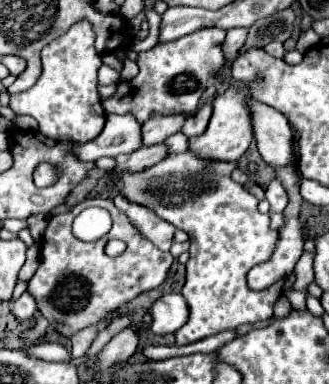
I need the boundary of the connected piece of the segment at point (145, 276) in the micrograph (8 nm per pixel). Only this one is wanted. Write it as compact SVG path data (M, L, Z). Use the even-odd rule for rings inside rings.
M87 198L71 212L51 216L49 226L43 234L41 250L43 250L41 264L35 276L31 278L27 292L35 298L39 312L65 338L71 338L75 332L87 326L101 324L107 318L107 314L115 312L121 304L161 286L167 278L167 270L173 264L171 252L163 252L151 240L147 240L131 224L131 220L115 208L111 198ZM89 206L105 208L113 218L113 228L95 242L83 242L75 238L71 232L73 218L81 212L81 208L89 208ZM111 238L127 240L127 250L117 258L109 258L103 250L107 240Z

